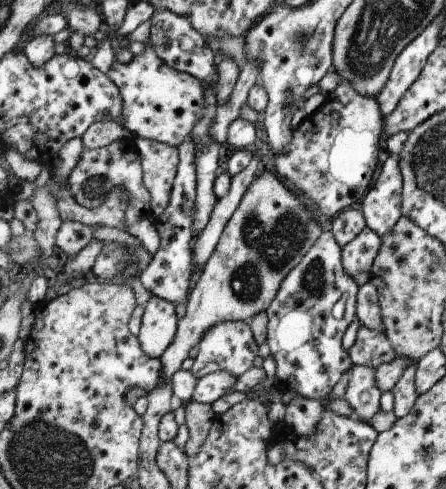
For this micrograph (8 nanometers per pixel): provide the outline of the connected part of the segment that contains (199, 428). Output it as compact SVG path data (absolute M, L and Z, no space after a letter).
M195 401L184 405L184 424L187 426L188 438L183 450L189 459L197 454L205 442L209 428L212 427L213 415L211 405Z

